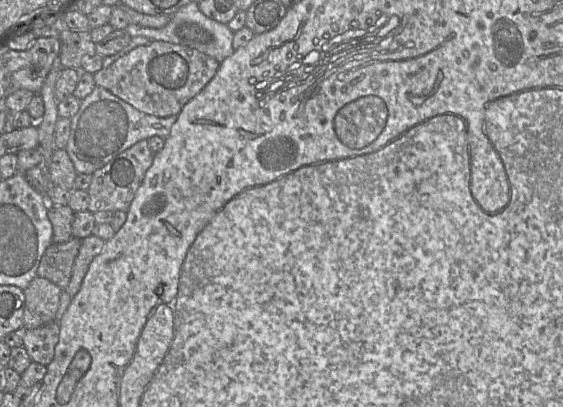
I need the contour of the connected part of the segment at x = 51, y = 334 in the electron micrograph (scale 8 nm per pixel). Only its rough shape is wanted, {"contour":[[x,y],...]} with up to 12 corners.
{"contour":[[59,321],[26,330],[31,361],[47,366],[59,339]]}

